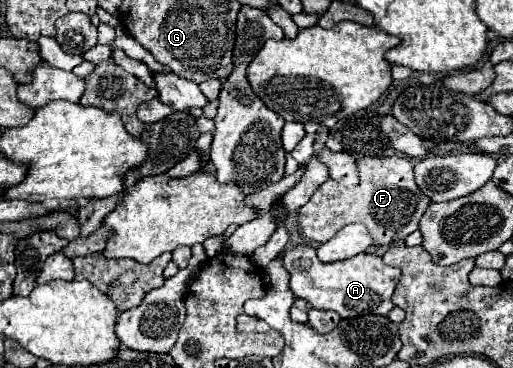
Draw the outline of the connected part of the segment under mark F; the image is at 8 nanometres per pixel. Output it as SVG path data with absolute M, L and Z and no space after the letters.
M367 156L357 160L357 164L361 178L357 188L339 188L339 184L329 178L299 210L297 224L301 234L315 242L327 242L347 224L361 222L369 228L371 236L375 236L375 246L403 242L411 232L419 230L419 220L431 204L415 182L413 164L405 156Z

